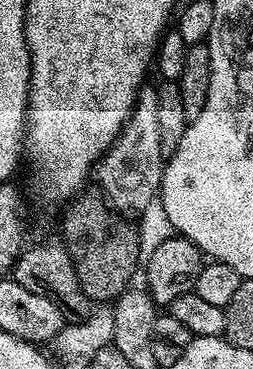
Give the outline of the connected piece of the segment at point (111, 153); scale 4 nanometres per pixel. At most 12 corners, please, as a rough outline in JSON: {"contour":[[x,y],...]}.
{"contour":[[140,89],[95,170],[114,206],[141,212],[162,187],[156,94]]}

